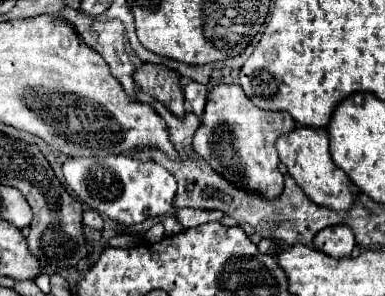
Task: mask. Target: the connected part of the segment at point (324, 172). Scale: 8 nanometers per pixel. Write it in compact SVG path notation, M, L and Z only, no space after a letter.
M297 127L291 133L285 133L277 139L277 153L281 163L285 165L287 173L301 185L301 189L319 205L327 205L339 211L345 211L345 207L351 207L355 199L355 191L351 181L347 179L345 171L337 169L329 155L329 135L327 129L319 127Z

